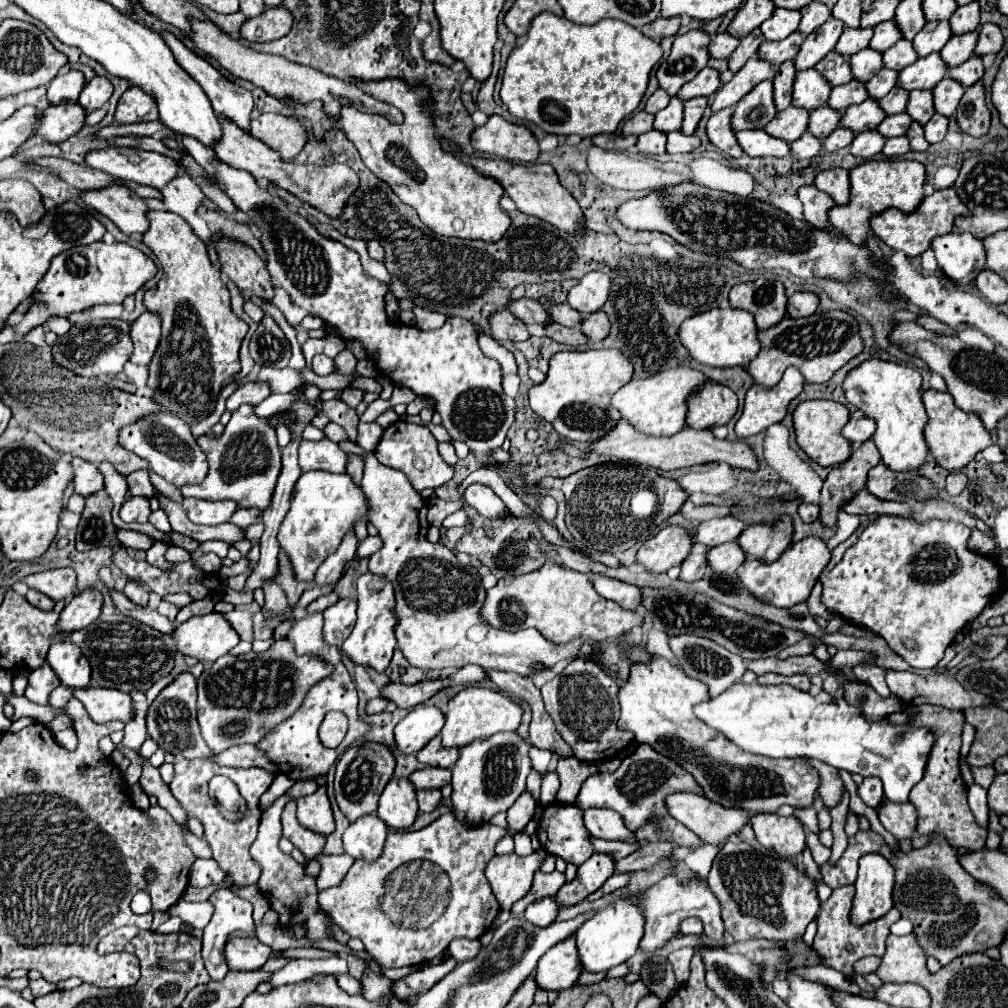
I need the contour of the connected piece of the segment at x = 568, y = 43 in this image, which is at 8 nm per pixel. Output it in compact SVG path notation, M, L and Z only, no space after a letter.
M541 12L541 16L533 18L527 40L521 46L513 48L507 58L501 102L515 118L529 120L543 128L547 134L579 134L581 138L595 134L613 134L621 120L625 120L639 106L647 90L649 72L661 56L663 50L655 40L643 36L637 28L625 24L623 20L603 18L593 26L581 26L567 18Z

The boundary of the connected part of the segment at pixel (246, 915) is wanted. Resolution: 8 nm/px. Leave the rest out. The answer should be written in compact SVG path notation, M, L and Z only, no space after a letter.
M217 890L209 902L215 906L211 922L203 934L203 962L211 980L221 980L229 968L225 962L225 944L231 932L253 932L253 906L233 890Z

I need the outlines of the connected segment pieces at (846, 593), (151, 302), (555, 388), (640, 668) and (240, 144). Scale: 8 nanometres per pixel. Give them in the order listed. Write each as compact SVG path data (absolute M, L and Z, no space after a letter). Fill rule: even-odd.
M879 516L831 552L831 562L819 576L819 582L823 584L821 602L843 620L883 636L889 648L905 658L913 668L935 668L955 636L1005 590L1001 566L993 558L969 550L969 536L971 528L951 520L933 518L927 522L915 522L913 518ZM903 638L913 638L919 648L907 650L901 644Z
M157 210L149 212L149 222L151 226L143 234L143 242L157 256L163 268L163 278L155 288L147 290L143 298L145 308L161 318L161 340L147 366L149 368L147 386L153 390L153 400L157 400L157 404L161 404L167 412L179 416L185 424L193 426L199 420L203 420L203 416L209 416L213 412L221 388L227 382L231 382L233 376L241 370L239 348L249 326L233 314L229 304L229 290L221 280L221 272L211 264L205 242L195 236L191 226L177 214Z
M621 350L557 352L549 362L545 382L529 390L531 410L547 420L563 438L591 444L609 434L621 420L619 410L611 406L611 396L625 386L631 376L633 364Z
M653 656L649 664L633 664L629 682L621 686L619 724L621 728L631 730L639 744L649 744L655 752L669 756L673 762L685 768L701 786L703 796L715 804L721 804L725 808L743 808L747 812L777 812L779 806L785 806L785 804L793 808L813 806L817 798L817 788L819 788L819 772L807 760L799 760L799 758L797 760L785 760L785 758L773 760L773 758L743 752L731 740L725 740L721 732L713 730L711 726L707 726L695 716L693 706L707 702L707 700L711 700L707 684L703 684L701 680L689 678L683 670L671 666L665 658Z
M221 120L221 126L225 128L225 136L221 138L221 144L217 144L215 154L225 164L229 164L229 166L233 166L237 170L249 172L255 180L265 178L267 182L275 184L277 188L283 188L283 190L291 192L293 196L297 196L301 202L321 210L329 218L339 218L343 214L343 208L347 206L349 196L359 188L359 176L345 164L329 164L329 166L291 164L291 162L281 160L279 152L271 150L261 140L255 140L251 134L241 132L241 128L229 124L227 120Z

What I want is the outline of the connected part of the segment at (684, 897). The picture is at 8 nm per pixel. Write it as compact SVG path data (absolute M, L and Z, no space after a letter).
M669 874L655 886L647 888L641 894L641 908L645 912L645 936L641 940L641 950L651 954L659 948L663 948L669 940L673 940L681 930L679 924L689 918L697 916L703 920L705 926L709 926L709 938L715 940L717 944L723 942L723 920L721 920L721 904L717 896L711 892L707 886L705 878L691 878L687 884L679 882L677 876Z

